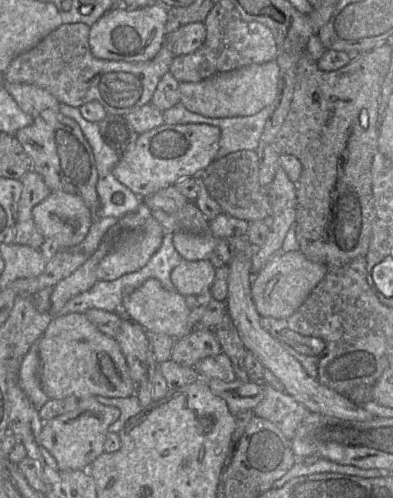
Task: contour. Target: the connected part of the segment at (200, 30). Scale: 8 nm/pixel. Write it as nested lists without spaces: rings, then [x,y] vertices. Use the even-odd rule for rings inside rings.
[[[193,22],[179,27],[177,30],[167,33],[164,46],[175,57],[194,52],[206,40],[206,27],[204,22]]]

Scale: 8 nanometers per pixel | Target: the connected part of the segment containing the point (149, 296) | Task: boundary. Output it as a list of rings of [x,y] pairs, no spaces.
[[[155,278],[146,280],[139,288],[125,296],[122,305],[130,319],[139,323],[147,333],[163,333],[178,340],[197,328],[189,321],[190,309],[185,296],[176,290],[165,289]]]

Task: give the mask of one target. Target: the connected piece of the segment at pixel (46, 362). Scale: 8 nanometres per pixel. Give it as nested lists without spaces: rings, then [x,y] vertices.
[[[84,313],[54,316],[38,342],[40,384],[50,399],[63,399],[69,396],[79,400],[91,396],[126,398],[135,395],[136,386],[129,375],[120,345],[115,338],[101,332]]]

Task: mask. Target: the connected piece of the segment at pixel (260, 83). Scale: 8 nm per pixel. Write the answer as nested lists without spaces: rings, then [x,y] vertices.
[[[276,60],[217,73],[200,82],[180,82],[180,102],[193,113],[207,117],[251,116],[274,104],[279,95],[280,68]]]

